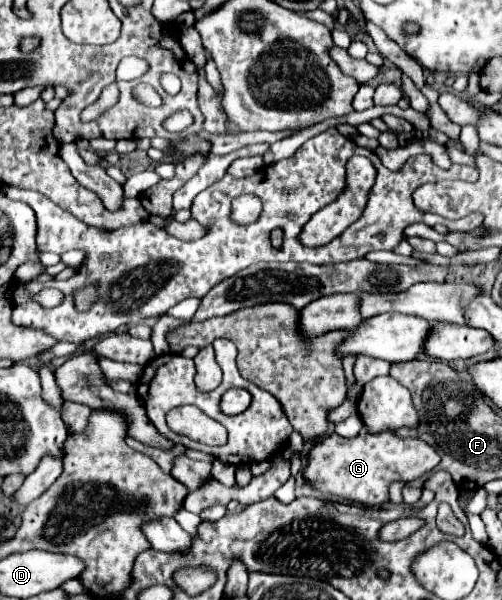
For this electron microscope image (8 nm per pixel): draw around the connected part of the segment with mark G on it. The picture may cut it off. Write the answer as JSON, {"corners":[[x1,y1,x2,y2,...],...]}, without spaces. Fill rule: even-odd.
{"corners":[[362,427,354,439,344,439,334,433,318,441,310,453,310,463,304,469,304,477,318,491,376,507,388,501,388,487,392,481,414,481,432,471,438,463,438,453,426,445,426,441,412,437,400,439,390,431,368,435,366,427]]}

